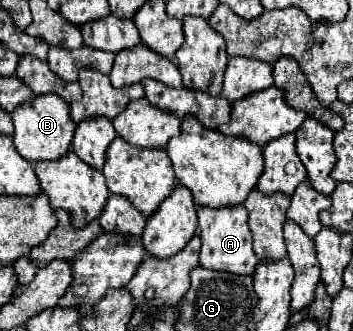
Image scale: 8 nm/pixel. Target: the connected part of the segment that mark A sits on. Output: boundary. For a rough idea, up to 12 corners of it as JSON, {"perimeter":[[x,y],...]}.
{"perimeter":[[198,206],[200,266],[252,274],[248,210]]}

